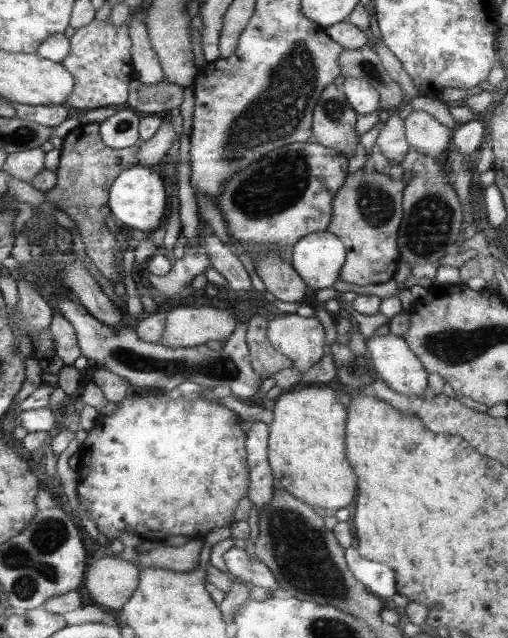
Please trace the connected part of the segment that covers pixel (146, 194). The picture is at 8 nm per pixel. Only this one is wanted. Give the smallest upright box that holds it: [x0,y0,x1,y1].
[108,164,169,230]

